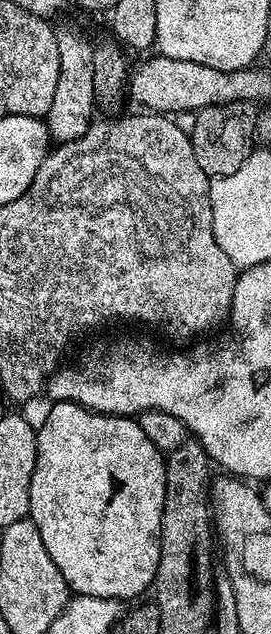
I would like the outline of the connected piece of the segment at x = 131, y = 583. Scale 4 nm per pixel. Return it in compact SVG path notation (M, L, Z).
M55 403L52 411L43 419L43 424L38 424L35 440L37 441L37 461L33 469L33 481L29 485L29 505L31 506L31 514L29 516L37 525L37 533L41 533L41 541L45 541L45 549L49 549L49 557L53 557L53 565L57 565L57 569L61 569L61 577L65 577L68 588L75 595L88 595L89 597L97 597L98 599L117 599L120 601L128 601L127 599L135 599L143 590L150 588L155 582L155 574L157 573L157 561L159 560L159 534L161 533L161 513L165 505L165 462L164 452L157 449L157 445L153 445L153 441L149 441L149 437L145 437L141 425L134 418L126 415L102 415L100 411L91 411L87 407L82 407L76 403Z

